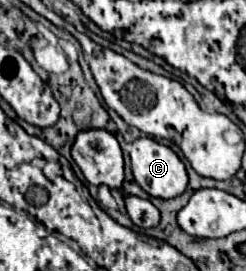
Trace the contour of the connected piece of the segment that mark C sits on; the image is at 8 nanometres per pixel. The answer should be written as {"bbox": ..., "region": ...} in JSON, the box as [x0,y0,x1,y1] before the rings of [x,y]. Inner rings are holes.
{"bbox":[131,138,187,198],"region":[[[137,138],[131,144],[131,166],[135,182],[151,196],[175,198],[187,188],[187,170],[179,156],[155,142],[153,138]]]}

